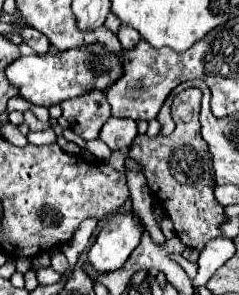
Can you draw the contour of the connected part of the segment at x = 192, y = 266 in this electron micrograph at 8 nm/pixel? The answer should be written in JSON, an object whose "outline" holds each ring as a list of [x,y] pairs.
{"outline":[[[172,253],[172,255],[168,255],[172,261],[176,261],[184,271],[186,271],[186,275],[188,275],[188,279],[194,279],[196,277],[196,271],[198,271],[198,265],[194,263],[194,261],[188,261],[188,259],[184,259],[182,255],[176,255],[176,253]]]}

